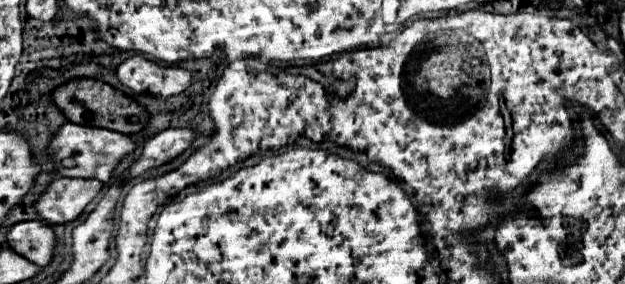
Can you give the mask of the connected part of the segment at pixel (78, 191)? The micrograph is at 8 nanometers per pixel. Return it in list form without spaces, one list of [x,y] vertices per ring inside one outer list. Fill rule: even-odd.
[[[56,179],[36,203],[36,211],[52,225],[70,223],[82,215],[102,187],[104,183],[96,179]]]

